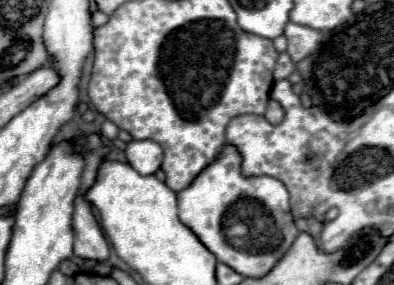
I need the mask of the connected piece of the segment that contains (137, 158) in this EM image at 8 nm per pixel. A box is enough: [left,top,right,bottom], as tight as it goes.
[124,141,162,175]

